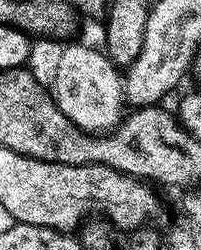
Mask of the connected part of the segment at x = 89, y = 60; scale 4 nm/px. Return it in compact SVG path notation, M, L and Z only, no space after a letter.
M88 45L66 46L56 61L56 78L53 79L52 85L50 84L50 89L57 107L62 111L62 115L66 115L66 119L73 121L85 133L103 135L111 133L120 124L126 113L126 102L121 70L112 64L107 52L97 49L91 49Z

